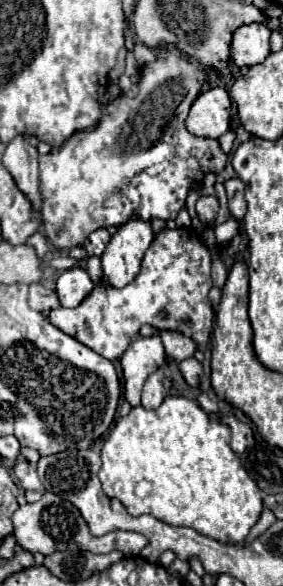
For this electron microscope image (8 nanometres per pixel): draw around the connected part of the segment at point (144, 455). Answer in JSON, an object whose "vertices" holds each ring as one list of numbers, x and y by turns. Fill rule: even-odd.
{"vertices":[[167,397,159,409,143,409,143,407,135,407,131,409,131,413,127,417,121,417,113,431,109,433,109,437,105,439,105,445,103,445,103,451,101,451,101,461,103,461,103,467,99,471,99,479,103,483,103,491,107,497,113,497,113,499,119,499,125,509,131,513,131,515,153,515,155,519,163,521,163,523,169,523,169,525,183,525,183,527,191,527,191,529,197,529,197,533,205,535,205,537,211,537,215,541,221,541,221,543,233,543,233,545,239,545,245,541,249,529,257,523,261,511,263,511,263,493,261,489,255,485,255,481,247,475,245,467,241,465,239,457,231,451,229,447,229,441,231,441,231,431,227,425,211,419,195,401,191,399,185,399,185,397]]}

